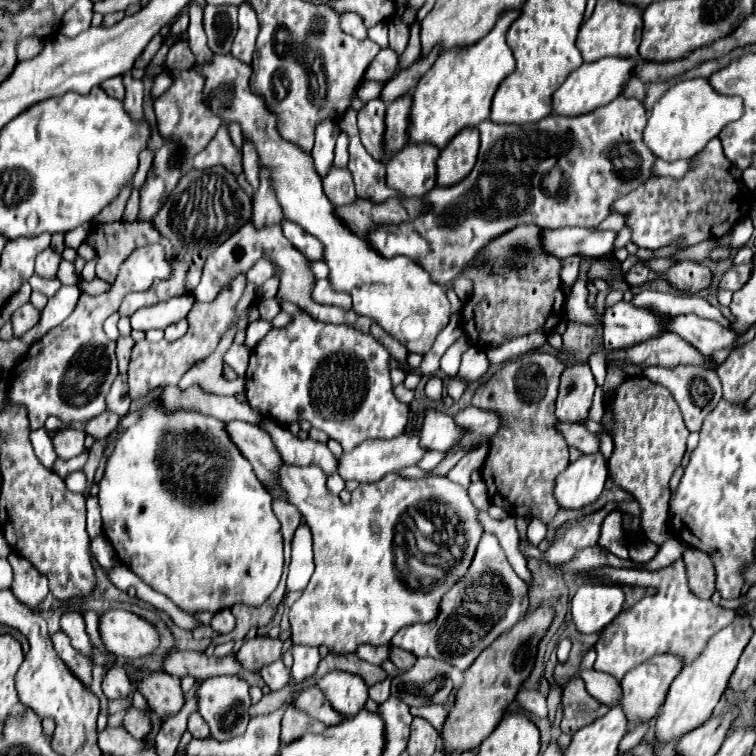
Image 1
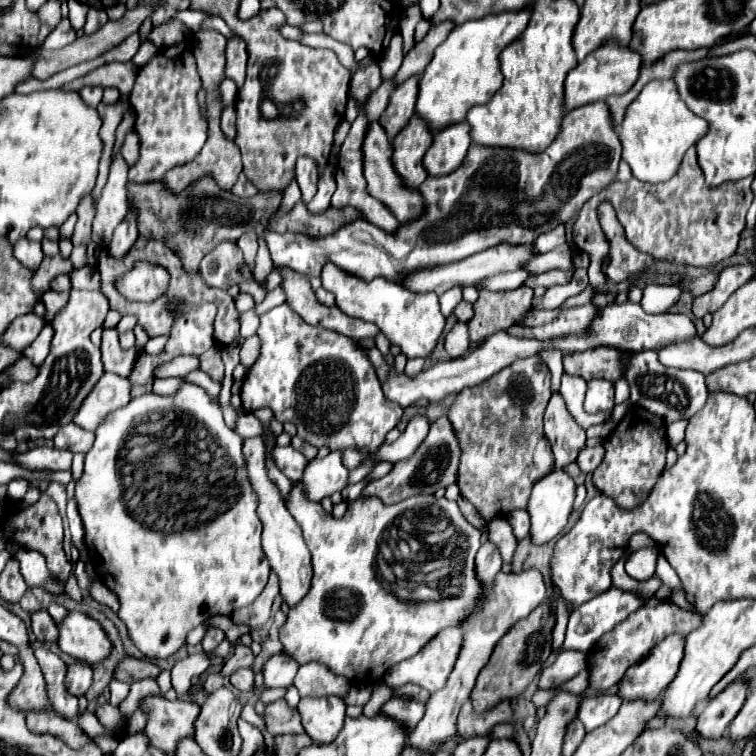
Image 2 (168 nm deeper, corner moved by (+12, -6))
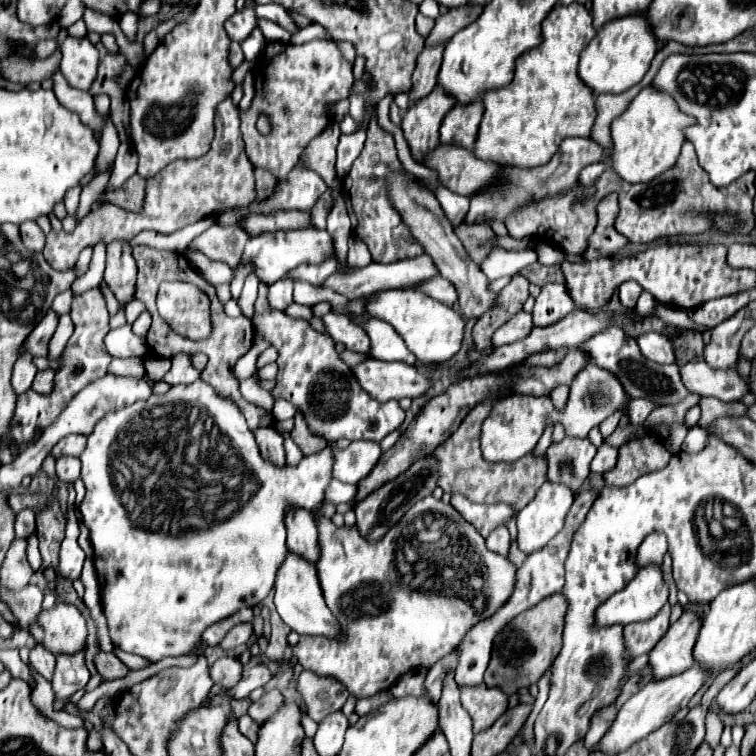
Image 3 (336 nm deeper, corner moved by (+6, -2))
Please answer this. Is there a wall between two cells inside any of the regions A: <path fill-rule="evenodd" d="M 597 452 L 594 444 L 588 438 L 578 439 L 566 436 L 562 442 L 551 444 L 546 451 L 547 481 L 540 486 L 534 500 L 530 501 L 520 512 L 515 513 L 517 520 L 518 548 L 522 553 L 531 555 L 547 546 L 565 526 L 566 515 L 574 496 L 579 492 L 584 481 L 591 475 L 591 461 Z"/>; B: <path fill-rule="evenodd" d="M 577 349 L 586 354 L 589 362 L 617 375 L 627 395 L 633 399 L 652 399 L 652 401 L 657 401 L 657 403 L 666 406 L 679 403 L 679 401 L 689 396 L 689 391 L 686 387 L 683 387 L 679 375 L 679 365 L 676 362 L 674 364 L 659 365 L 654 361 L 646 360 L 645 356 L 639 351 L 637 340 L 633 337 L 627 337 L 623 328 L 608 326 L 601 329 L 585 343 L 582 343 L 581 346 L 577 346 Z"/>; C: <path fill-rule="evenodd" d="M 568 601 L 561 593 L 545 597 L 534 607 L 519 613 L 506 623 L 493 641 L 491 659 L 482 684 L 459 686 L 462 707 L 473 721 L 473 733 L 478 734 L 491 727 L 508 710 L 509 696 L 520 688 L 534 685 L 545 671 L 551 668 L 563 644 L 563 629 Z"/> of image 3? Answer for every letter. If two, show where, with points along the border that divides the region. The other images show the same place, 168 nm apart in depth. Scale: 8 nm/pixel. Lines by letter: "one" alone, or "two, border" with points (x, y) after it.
A: two, border (547, 481), (561, 482), (575, 493)
B: one
C: two, border (483, 682), (489, 687), (496, 686), (500, 688), (508, 696)

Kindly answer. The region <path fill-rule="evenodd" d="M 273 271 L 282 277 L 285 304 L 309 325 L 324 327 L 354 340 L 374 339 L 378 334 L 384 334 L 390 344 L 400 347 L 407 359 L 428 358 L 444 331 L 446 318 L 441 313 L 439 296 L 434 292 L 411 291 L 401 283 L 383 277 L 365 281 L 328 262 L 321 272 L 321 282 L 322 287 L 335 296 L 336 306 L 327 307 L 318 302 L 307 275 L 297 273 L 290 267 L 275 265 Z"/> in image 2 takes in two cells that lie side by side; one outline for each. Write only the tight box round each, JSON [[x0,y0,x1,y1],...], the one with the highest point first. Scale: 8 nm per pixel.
[[321,262,446,358],[273,265,381,340]]

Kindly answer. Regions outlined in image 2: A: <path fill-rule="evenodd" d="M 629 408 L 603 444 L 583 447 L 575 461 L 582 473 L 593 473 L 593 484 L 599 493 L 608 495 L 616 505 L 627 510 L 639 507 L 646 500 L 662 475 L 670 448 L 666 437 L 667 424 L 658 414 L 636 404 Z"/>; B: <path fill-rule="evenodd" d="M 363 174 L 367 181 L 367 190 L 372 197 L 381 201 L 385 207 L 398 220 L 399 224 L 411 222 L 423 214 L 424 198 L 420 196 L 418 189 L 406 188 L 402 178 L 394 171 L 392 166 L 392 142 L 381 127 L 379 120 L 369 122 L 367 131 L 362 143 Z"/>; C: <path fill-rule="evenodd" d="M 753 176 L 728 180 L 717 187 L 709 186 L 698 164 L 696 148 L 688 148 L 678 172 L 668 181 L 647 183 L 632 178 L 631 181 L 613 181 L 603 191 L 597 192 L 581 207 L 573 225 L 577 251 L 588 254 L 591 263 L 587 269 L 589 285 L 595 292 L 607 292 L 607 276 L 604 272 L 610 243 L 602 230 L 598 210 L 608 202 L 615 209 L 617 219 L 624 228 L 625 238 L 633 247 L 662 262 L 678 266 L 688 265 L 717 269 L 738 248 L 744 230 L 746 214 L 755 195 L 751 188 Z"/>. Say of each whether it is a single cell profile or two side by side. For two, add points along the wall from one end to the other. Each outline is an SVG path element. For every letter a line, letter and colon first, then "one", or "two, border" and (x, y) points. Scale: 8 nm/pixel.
A: two, border (603, 444), (603, 456), (593, 472)
B: one
C: one

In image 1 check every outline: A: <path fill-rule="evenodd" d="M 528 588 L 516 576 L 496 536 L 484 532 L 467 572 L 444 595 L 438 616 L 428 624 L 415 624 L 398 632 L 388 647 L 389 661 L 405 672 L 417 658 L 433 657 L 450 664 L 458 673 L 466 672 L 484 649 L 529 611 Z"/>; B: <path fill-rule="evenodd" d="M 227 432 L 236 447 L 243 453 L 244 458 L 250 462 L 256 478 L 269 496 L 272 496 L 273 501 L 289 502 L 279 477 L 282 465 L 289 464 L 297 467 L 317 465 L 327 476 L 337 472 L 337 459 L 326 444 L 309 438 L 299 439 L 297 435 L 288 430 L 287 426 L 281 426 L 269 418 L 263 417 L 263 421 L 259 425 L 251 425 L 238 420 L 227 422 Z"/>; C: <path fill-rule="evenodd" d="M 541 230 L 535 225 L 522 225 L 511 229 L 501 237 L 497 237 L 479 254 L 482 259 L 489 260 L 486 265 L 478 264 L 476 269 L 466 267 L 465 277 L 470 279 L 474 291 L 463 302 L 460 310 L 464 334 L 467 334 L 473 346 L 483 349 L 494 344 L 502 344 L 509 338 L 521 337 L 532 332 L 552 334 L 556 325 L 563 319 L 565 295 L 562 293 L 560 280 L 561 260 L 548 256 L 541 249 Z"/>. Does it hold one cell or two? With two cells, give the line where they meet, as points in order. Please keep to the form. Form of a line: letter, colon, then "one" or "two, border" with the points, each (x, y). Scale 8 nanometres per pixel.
A: two, border (391, 646), (409, 651), (416, 658)
B: two, border (258, 425), (269, 434), (275, 448), (285, 463)
C: one

